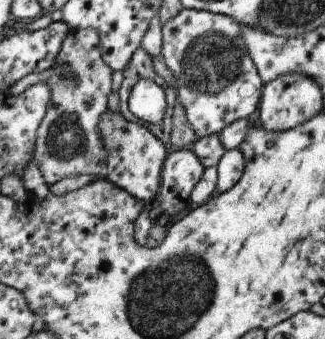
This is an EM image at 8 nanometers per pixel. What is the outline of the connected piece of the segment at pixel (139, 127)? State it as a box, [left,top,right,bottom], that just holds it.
[97,109,167,206]

